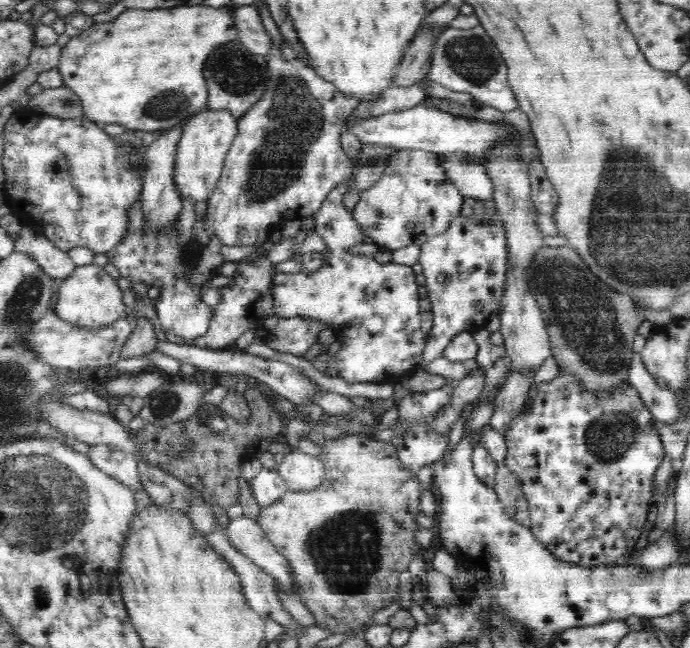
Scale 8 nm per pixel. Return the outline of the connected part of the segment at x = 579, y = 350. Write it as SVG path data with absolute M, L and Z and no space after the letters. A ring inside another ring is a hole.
M545 245L538 248L525 269L529 291L532 291L537 299L541 314L547 320L546 330L551 341L551 355L555 358L560 372L572 374L575 382L584 392L589 394L605 392L612 396L620 388L620 384L628 382L630 378L630 368L634 358L632 342L642 319L637 318L638 314L634 310L633 302L627 296L617 294L616 291L610 290L601 283L585 266L584 259L568 245L561 247Z

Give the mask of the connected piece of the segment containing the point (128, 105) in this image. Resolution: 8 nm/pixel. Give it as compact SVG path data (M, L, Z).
M186 2L167 9L127 9L111 21L94 23L61 48L56 66L61 82L75 94L81 106L81 116L89 122L122 124L146 132L164 132L184 124L196 113L207 109L208 87L204 84L202 68L204 60L208 60L208 52L229 41L239 40L233 10L234 6L214 8Z

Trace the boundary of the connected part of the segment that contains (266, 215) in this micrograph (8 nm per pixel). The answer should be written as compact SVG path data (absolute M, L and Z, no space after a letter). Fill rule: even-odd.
M288 41L280 46L272 44L265 58L272 88L261 94L260 100L238 118L239 131L225 157L218 186L199 209L198 220L206 228L212 228L213 236L222 246L267 247L273 228L279 229L286 222L316 214L330 192L346 185L353 176L354 165L342 149L341 136L344 121L356 108L357 100L341 94L332 83L324 82L312 67L305 65L298 49Z

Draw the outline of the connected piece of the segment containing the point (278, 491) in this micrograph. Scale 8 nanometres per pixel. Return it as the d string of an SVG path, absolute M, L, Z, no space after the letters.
M262 469L249 483L254 498L262 508L276 502L289 491L288 483L275 469Z

